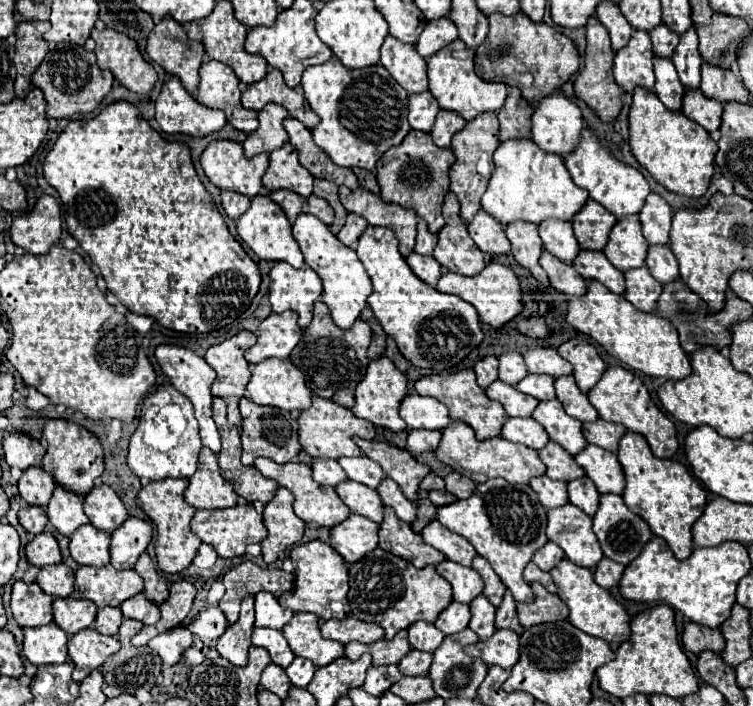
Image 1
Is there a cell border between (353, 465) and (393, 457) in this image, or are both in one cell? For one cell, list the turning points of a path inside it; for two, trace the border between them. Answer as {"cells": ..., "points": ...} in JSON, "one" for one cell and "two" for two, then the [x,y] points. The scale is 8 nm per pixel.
{"cells":"two","points":[[362,453],[365,454],[365,456],[371,458],[371,460],[374,460],[379,466],[381,466],[383,472],[385,473],[385,477]]}

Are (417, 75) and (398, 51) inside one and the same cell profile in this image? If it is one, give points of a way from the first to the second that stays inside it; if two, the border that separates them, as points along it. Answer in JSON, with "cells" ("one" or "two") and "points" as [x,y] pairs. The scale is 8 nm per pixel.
{"cells":"one","points":[[412,59]]}

